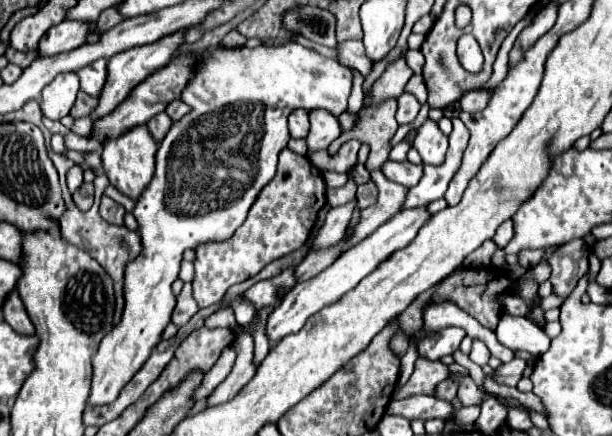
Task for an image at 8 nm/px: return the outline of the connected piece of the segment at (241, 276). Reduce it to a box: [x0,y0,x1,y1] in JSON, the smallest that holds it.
[193,148,327,308]

